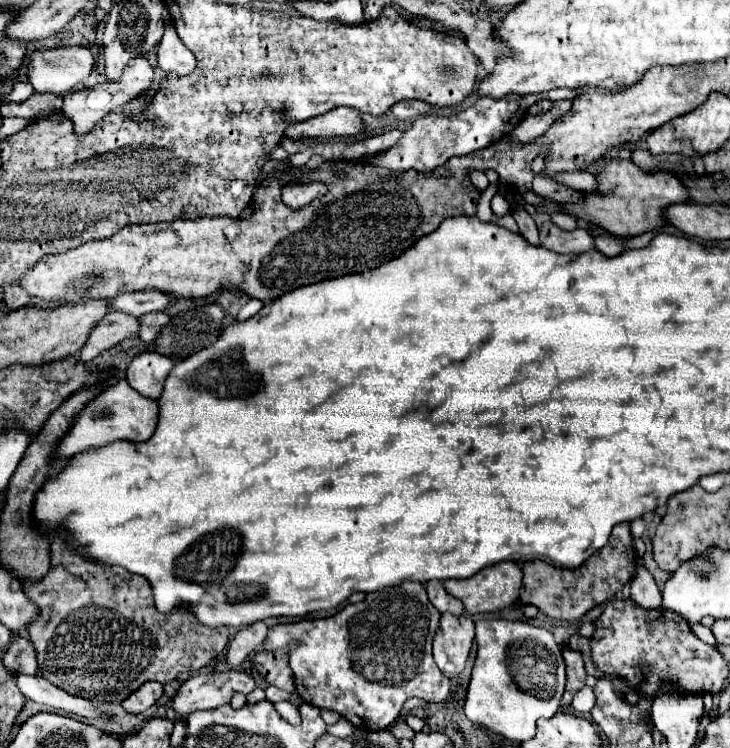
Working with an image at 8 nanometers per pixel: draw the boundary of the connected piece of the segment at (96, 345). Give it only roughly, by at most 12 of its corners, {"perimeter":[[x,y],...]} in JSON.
{"perimeter":[[109,312],[81,348],[91,362],[103,350],[137,336],[141,322],[127,312]]}

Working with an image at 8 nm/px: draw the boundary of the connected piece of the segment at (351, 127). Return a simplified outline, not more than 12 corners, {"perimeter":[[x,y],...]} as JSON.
{"perimeter":[[355,108],[293,124],[287,138],[341,138],[365,132]]}

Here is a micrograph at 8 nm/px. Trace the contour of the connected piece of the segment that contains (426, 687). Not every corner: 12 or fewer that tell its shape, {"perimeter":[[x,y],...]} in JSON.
{"perimeter":[[423,584],[277,624],[297,694],[365,732],[443,702]]}

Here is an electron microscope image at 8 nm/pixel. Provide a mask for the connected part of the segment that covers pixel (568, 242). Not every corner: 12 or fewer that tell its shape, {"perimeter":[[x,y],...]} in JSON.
{"perimeter":[[541,226],[541,246],[559,254],[589,252],[595,238],[585,230]]}

